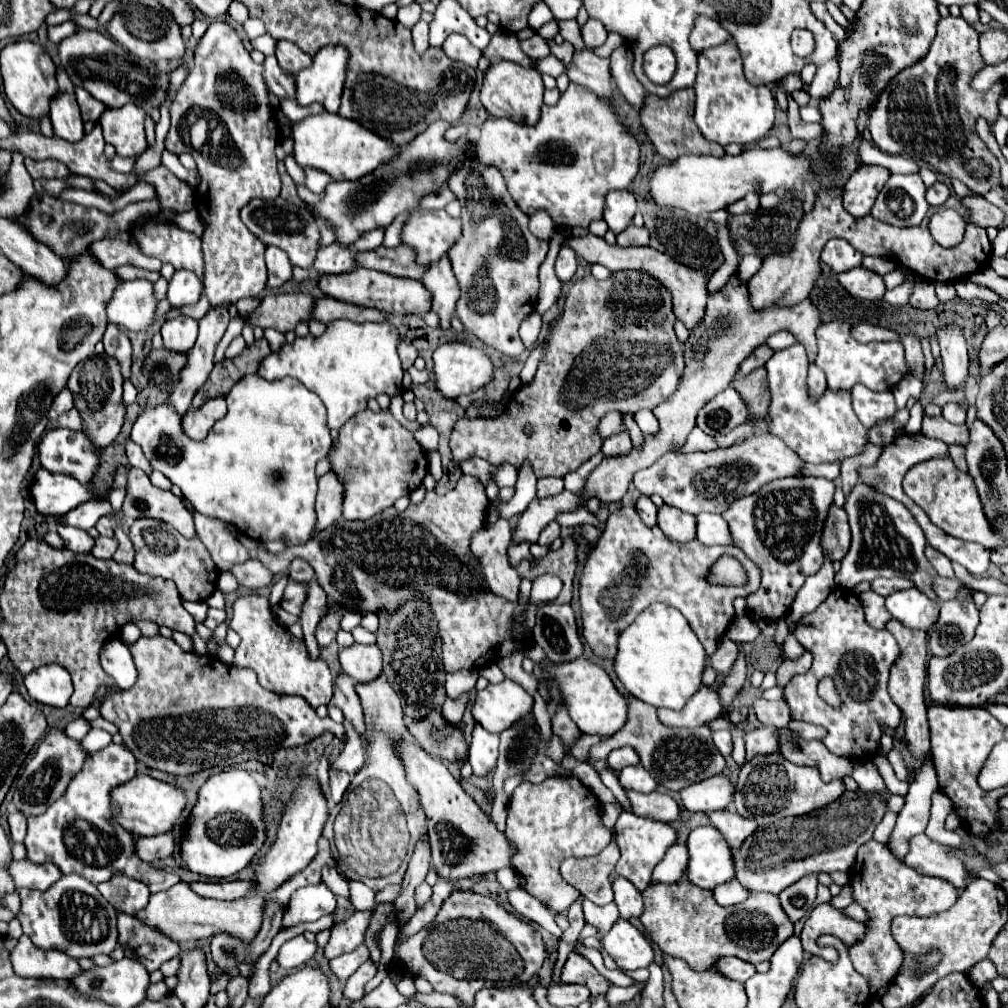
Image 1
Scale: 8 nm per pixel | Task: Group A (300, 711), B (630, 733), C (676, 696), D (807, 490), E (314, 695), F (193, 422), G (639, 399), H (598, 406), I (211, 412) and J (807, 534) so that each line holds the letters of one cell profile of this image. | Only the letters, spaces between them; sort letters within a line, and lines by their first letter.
A
B
C
D J
E
F I
G H

